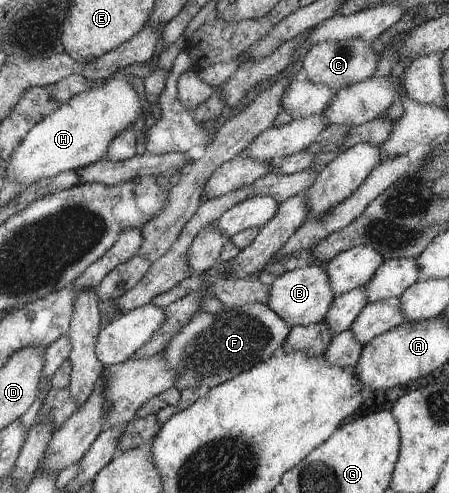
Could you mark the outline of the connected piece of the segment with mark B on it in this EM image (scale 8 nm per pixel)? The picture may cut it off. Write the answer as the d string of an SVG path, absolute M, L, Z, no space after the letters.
M315 264L286 271L271 284L271 296L267 300L275 314L279 314L285 323L295 326L308 326L323 323L336 300L336 292L332 288L332 278L328 270Z

